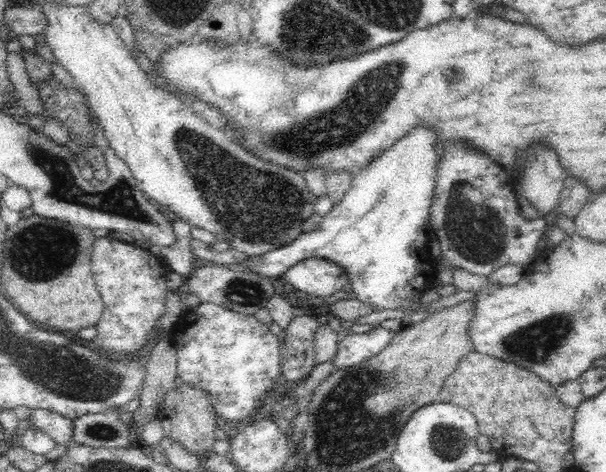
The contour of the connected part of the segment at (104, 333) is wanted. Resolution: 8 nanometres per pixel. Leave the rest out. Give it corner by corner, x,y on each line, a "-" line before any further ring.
111,235
95,239
91,256
91,271
101,294
104,310
97,322
97,335
89,343
93,349
125,353
134,358
154,341
153,333
159,318
165,313
167,277
163,261
150,250
115,240

